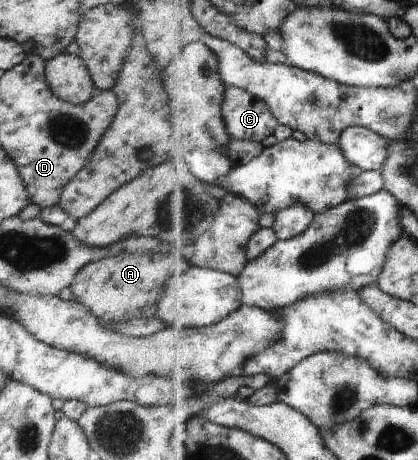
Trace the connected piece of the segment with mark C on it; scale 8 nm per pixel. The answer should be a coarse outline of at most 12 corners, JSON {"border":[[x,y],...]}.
{"border":[[227,88],[226,131],[264,141],[281,124],[266,101]]}

